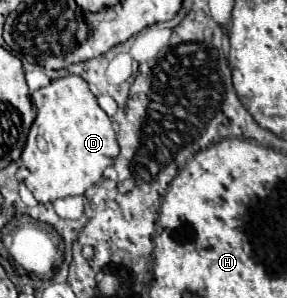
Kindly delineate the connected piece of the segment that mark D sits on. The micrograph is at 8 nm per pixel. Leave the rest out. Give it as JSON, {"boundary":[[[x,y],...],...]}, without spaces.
{"boundary":[[[79,75],[55,79],[47,87],[33,91],[33,103],[37,107],[37,117],[21,155],[23,167],[29,169],[29,177],[25,179],[27,189],[39,203],[85,195],[85,191],[103,177],[103,171],[113,165],[119,155],[111,119],[99,107],[87,81]]]}

